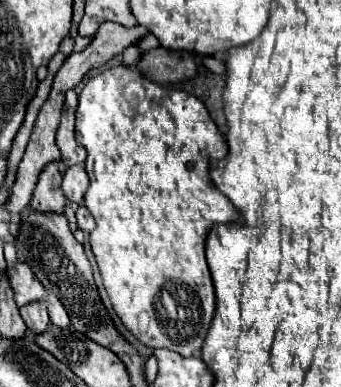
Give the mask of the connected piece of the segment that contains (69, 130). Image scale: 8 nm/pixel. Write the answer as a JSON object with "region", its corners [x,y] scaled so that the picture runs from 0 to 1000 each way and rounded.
{"region":[[[208,230],[191,245],[179,318],[167,333],[167,380],[179,390],[191,426],[249,416],[249,380],[220,364],[220,282],[226,282],[226,240]]]}

